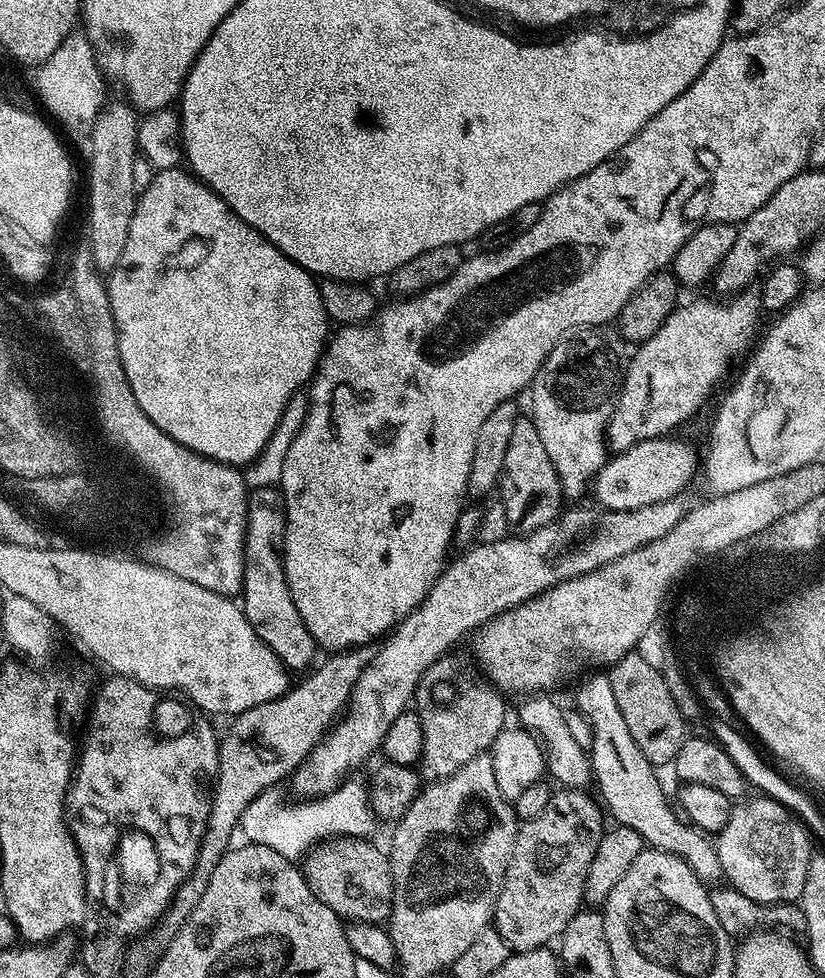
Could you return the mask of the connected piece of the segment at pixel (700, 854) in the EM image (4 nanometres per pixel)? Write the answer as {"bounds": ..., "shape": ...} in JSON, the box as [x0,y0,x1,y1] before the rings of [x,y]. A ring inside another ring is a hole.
{"bounds":[575,675,722,881],"shape":[[[607,675],[592,676],[581,682],[580,689],[576,692],[575,711],[586,719],[592,729],[590,759],[594,784],[595,787],[600,787],[599,799],[610,816],[612,811],[612,816],[616,819],[613,821],[621,828],[637,832],[647,847],[682,858],[686,866],[690,866],[690,870],[698,874],[700,880],[719,881],[722,873],[715,843],[699,828],[682,819],[675,807],[672,809],[668,805],[668,796],[656,777],[657,769],[648,761],[646,754],[638,750],[638,742],[634,742],[634,737],[622,718],[622,710],[618,710],[618,702],[614,698],[614,690],[610,690]]]}

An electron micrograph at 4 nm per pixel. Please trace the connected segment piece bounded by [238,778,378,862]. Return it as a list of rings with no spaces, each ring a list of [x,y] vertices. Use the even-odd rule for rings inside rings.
[[[355,778],[345,780],[324,796],[304,798],[298,803],[301,804],[284,804],[280,790],[267,788],[242,814],[238,828],[241,833],[244,831],[243,839],[250,844],[270,846],[270,850],[278,850],[282,858],[296,862],[323,841],[341,836],[371,837],[378,825],[378,818],[368,804],[368,789]]]

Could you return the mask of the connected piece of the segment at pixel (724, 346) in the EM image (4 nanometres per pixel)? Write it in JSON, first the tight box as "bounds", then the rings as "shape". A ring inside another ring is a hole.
{"bounds":[606,290,762,453],"shape":[[[745,290],[729,300],[732,300],[729,304],[719,304],[716,300],[681,303],[662,322],[658,334],[639,345],[633,356],[631,353],[620,397],[606,429],[606,444],[613,453],[630,450],[638,442],[667,437],[671,428],[686,423],[723,382],[736,356],[749,351],[748,343],[762,312],[760,293]]]}

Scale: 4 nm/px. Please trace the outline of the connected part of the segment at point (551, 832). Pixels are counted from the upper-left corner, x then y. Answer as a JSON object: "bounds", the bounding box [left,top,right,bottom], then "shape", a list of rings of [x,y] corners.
{"bounds":[494,787,606,952],"shape":[[[561,787],[553,791],[550,802],[546,802],[546,807],[542,814],[538,814],[538,818],[525,820],[517,827],[514,850],[508,859],[508,869],[504,872],[504,884],[500,887],[494,913],[494,927],[502,934],[509,949],[529,952],[531,948],[551,945],[564,933],[570,918],[581,911],[586,874],[590,870],[590,862],[594,862],[594,854],[598,854],[598,842],[606,831],[605,813],[597,797],[587,796],[588,794],[579,788]]]}

